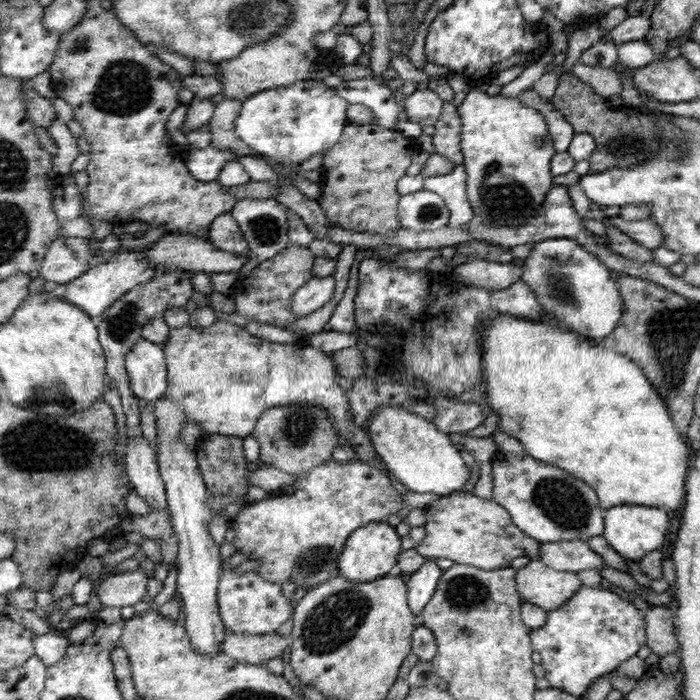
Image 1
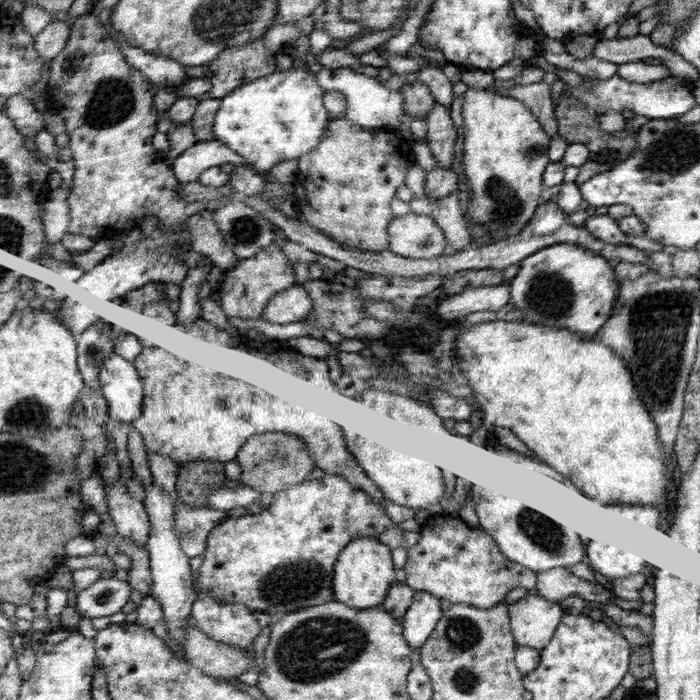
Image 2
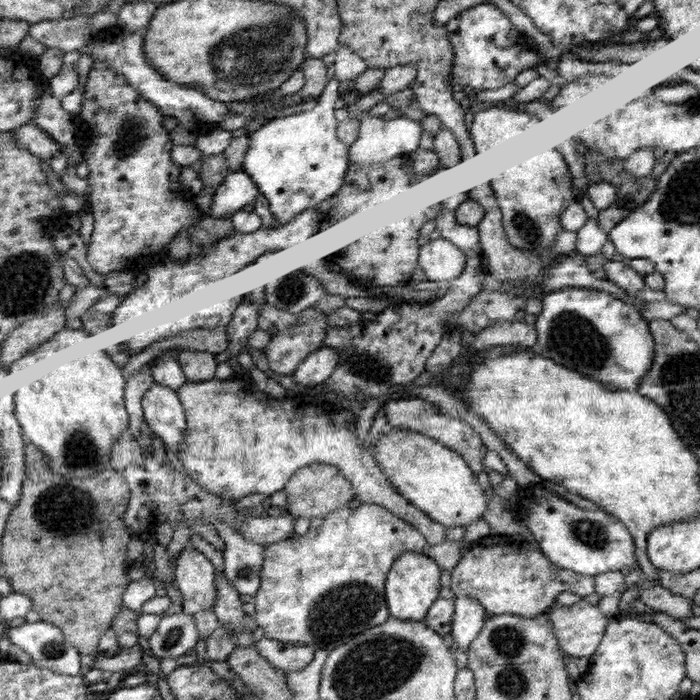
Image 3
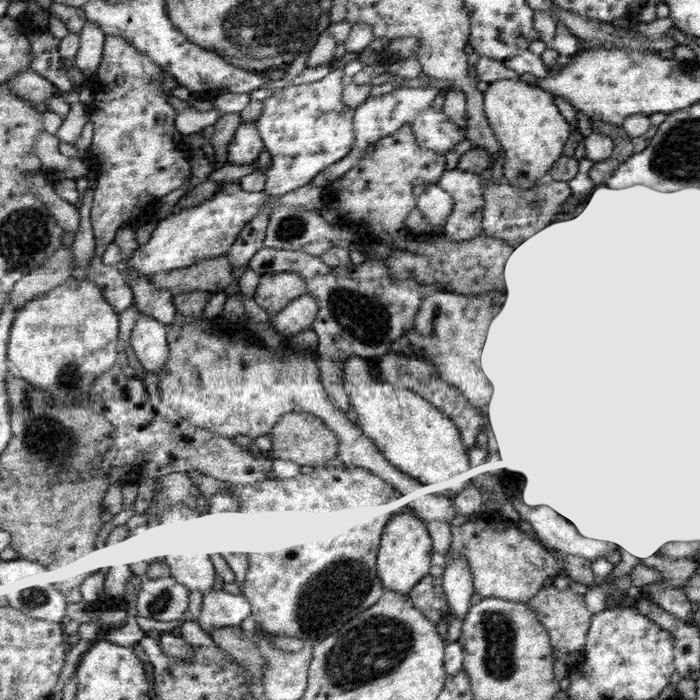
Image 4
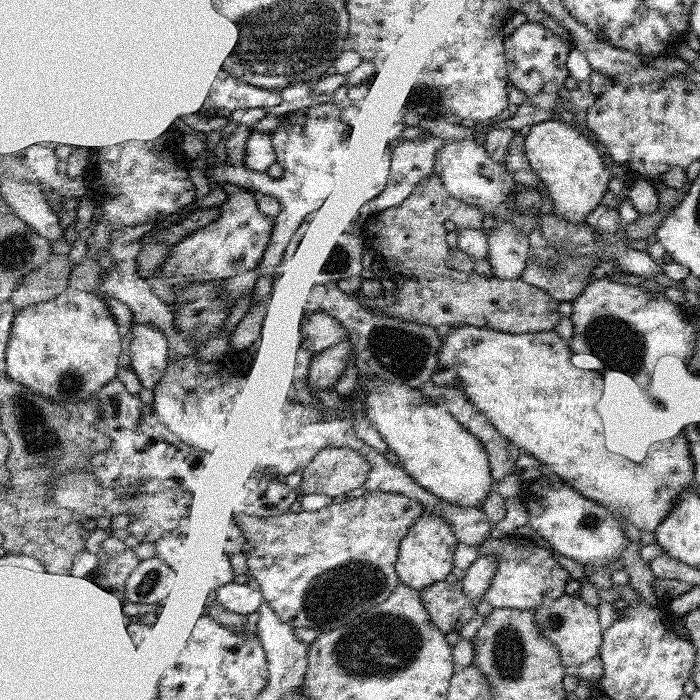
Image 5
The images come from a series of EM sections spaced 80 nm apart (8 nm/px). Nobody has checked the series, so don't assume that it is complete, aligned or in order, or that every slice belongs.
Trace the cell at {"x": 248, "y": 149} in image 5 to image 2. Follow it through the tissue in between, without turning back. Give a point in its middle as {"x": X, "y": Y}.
{"x": 189, "y": 165}

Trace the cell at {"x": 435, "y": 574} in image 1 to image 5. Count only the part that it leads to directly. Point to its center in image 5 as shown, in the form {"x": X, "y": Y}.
{"x": 478, "y": 575}

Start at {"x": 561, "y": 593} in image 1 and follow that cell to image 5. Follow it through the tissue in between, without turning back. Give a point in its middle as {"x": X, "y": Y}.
{"x": 571, "y": 625}

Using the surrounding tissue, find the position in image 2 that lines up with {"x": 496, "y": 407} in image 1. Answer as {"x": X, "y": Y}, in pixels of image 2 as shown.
{"x": 490, "y": 396}

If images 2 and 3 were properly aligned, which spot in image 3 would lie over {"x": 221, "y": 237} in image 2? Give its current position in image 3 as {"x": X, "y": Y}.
{"x": 261, "y": 295}

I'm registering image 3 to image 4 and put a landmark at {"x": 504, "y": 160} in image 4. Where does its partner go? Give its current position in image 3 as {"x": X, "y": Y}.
{"x": 508, "y": 212}

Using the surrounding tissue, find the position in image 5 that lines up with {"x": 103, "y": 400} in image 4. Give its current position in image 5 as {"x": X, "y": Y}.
{"x": 103, "y": 416}

